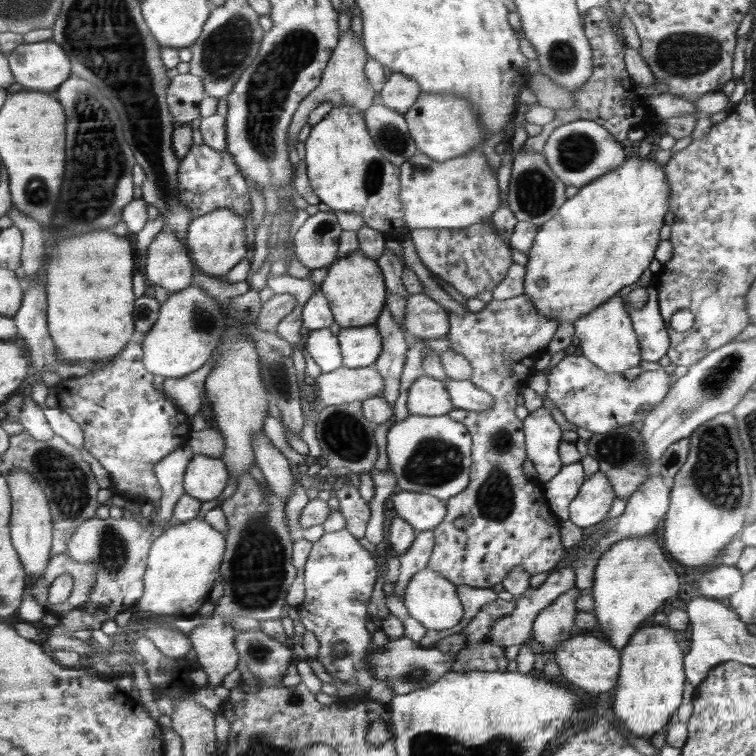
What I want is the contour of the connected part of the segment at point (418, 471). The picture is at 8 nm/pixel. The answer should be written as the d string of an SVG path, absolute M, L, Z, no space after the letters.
M408 415L408 418L395 421L387 434L387 455L390 468L397 478L397 487L402 491L424 492L447 502L460 495L470 483L472 438L466 426L453 417Z

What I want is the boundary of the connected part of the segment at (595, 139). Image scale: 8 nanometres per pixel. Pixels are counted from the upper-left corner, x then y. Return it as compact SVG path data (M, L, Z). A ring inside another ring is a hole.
M576 119L559 127L549 137L542 152L551 171L566 185L581 186L614 170L628 157L621 142L616 141L603 127L593 120Z

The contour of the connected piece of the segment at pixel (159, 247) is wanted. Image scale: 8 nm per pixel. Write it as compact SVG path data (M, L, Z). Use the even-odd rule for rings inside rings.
M160 231L154 237L148 256L146 276L154 285L174 293L194 284L192 257L174 232Z

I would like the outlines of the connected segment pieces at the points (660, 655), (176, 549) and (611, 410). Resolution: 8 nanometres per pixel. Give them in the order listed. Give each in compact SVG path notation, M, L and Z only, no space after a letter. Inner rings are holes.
M646 625L630 635L630 640L622 649L622 668L621 679L614 698L614 712L618 719L618 723L622 723L622 727L630 731L630 734L644 738L644 736L652 736L658 730L662 730L668 722L668 718L672 718L670 714L678 710L680 702L682 702L682 692L684 692L684 667L682 664L684 652L678 646L674 629L668 626L652 626Z
M202 518L168 527L153 545L149 556L149 567L145 576L145 596L138 604L142 610L152 610L154 614L192 614L211 600L214 583L219 576L219 568L224 562L226 536Z
M571 351L550 370L547 379L548 389L544 395L554 402L554 406L564 414L564 418L568 422L575 424L577 427L585 428L593 434L606 434L606 432L630 424L632 416L638 412L638 408L642 404L658 405L669 394L670 390L670 378L660 366L655 371L644 371L636 379L628 380L622 373L606 372L604 369L598 368L598 365L595 365L584 355L575 355Z

